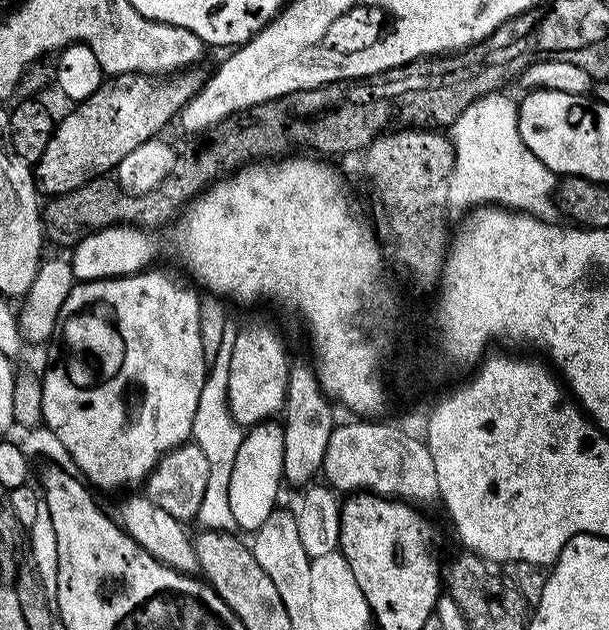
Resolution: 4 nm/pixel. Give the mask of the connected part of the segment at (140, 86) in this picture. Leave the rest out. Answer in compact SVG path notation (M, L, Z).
M186 67L164 80L154 79L147 73L118 73L102 80L101 86L77 105L65 118L56 122L51 143L47 143L47 151L35 163L35 184L42 194L60 195L75 191L81 185L86 185L95 177L112 174L130 151L135 151L139 143L147 143L158 136L157 133L169 120L176 118L193 96L205 86L206 70L201 67Z

